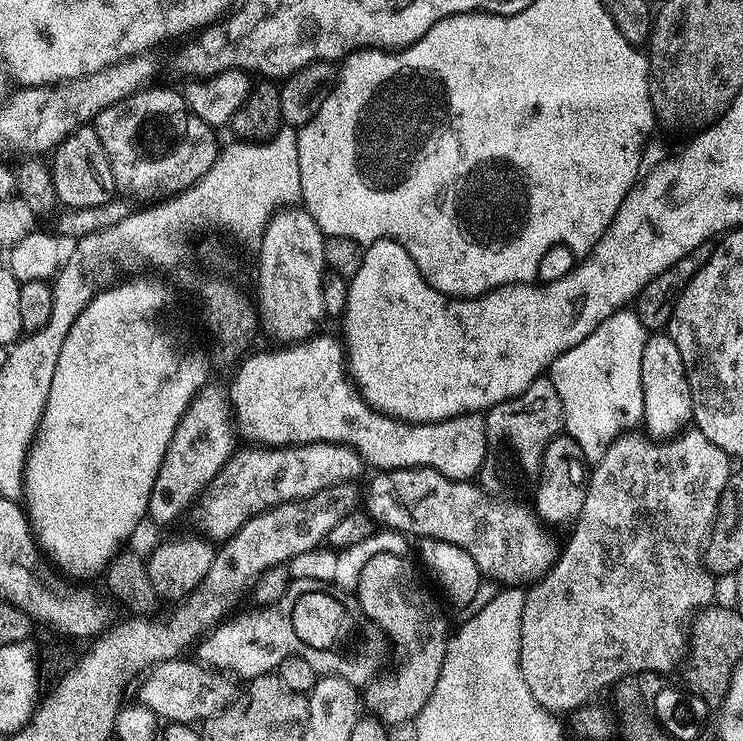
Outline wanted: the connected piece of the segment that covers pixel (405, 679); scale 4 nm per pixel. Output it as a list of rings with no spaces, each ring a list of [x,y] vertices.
[[[378,554],[362,566],[354,596],[368,620],[373,620],[396,647],[396,669],[381,671],[363,689],[362,704],[381,725],[415,721],[434,692],[446,657],[450,629],[436,600],[424,589],[414,565],[404,556]]]

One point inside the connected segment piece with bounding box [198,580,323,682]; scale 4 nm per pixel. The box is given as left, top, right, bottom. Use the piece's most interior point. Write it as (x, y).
(250, 645)

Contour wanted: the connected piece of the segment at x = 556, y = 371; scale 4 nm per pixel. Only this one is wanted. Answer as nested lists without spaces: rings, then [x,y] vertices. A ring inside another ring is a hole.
[[[624,310],[606,318],[586,339],[552,363],[550,379],[562,402],[563,431],[578,442],[578,450],[589,465],[596,465],[613,440],[643,421],[642,350],[649,335],[635,311]]]

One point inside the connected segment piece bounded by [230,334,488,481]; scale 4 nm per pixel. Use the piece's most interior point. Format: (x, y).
(302, 394)

